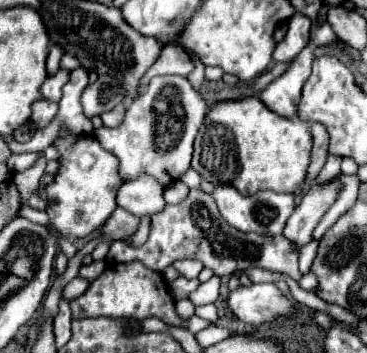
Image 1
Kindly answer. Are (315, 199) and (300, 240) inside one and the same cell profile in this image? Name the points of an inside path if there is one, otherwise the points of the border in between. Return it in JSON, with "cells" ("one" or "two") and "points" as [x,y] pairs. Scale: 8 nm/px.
{"cells":"one","points":[[310,220]]}

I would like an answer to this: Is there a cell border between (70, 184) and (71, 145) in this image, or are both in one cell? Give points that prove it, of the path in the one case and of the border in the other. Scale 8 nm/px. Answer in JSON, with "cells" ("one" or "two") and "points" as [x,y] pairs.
{"cells":"one","points":[[68,165]]}

